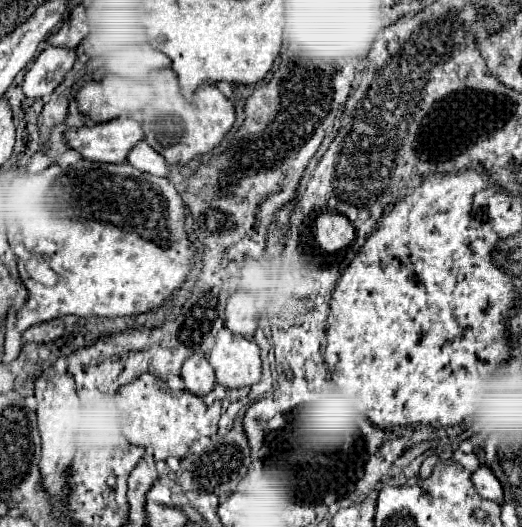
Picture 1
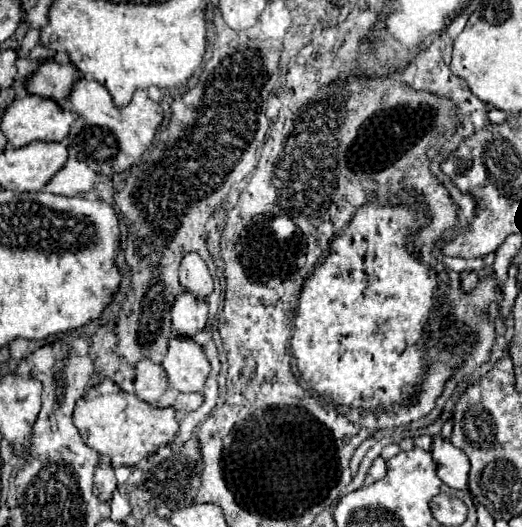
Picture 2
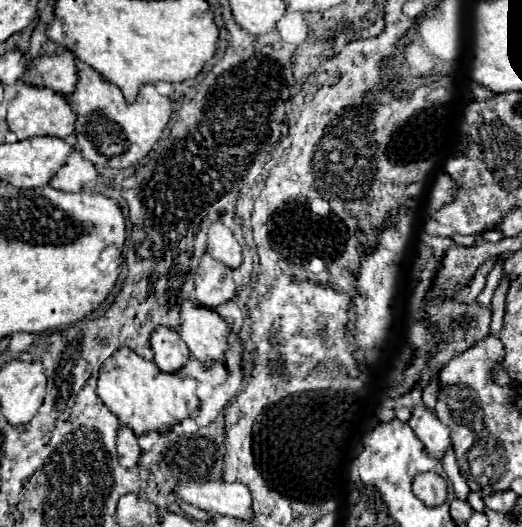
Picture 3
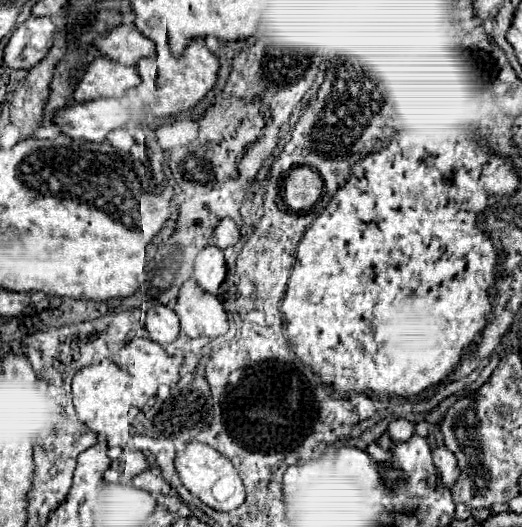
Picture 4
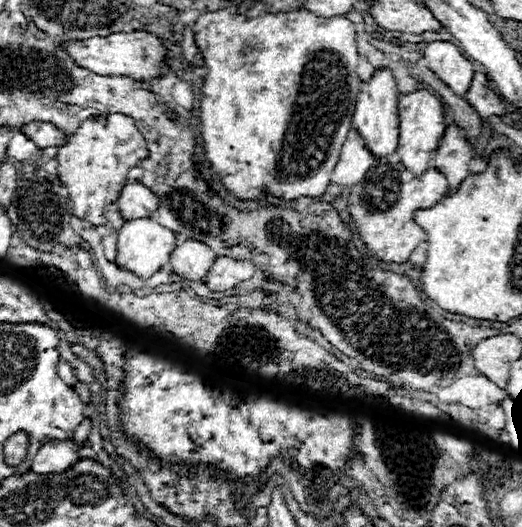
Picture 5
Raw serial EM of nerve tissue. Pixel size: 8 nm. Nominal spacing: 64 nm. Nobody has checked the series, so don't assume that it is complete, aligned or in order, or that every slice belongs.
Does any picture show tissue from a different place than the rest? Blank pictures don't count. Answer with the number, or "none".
none

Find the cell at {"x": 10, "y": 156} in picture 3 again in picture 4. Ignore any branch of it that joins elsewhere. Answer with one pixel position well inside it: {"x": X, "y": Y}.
{"x": 92, "y": 121}

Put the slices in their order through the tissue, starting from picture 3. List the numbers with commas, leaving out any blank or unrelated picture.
3, 2, 5, 1, 4

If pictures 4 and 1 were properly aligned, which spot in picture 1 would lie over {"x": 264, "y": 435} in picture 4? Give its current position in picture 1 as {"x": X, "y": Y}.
{"x": 310, "y": 482}

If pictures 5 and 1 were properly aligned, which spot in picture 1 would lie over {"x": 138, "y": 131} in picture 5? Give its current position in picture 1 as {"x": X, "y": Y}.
{"x": 128, "y": 374}

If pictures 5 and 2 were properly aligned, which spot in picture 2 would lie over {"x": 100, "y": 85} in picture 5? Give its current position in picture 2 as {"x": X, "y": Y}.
{"x": 51, "y": 443}

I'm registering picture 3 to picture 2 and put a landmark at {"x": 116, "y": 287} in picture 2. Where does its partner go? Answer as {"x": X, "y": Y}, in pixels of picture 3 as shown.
{"x": 122, "y": 284}

